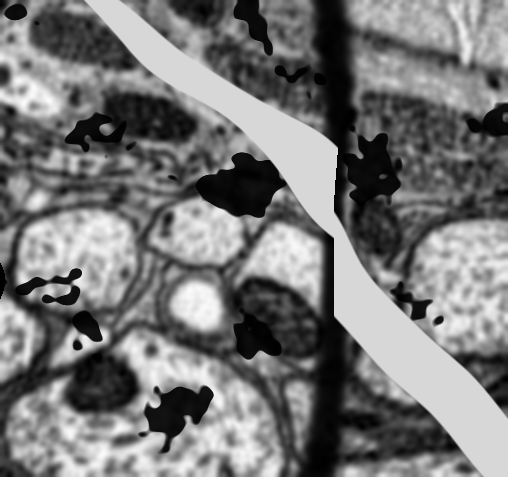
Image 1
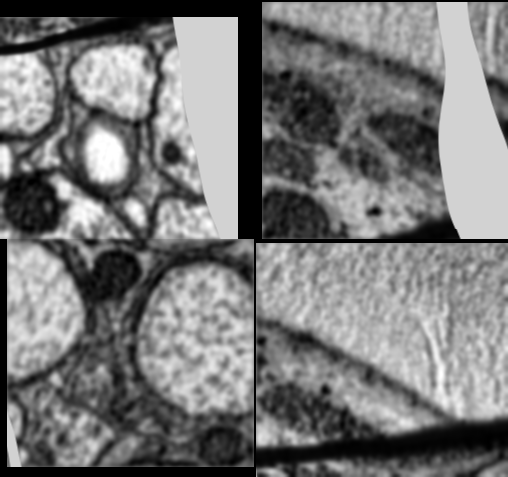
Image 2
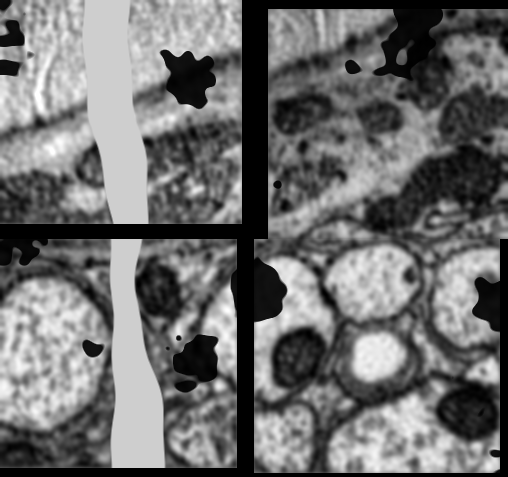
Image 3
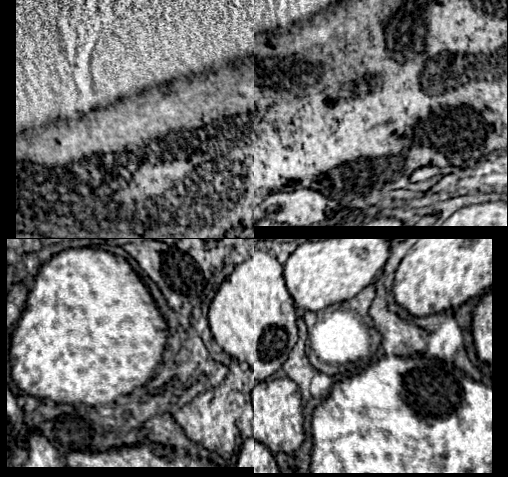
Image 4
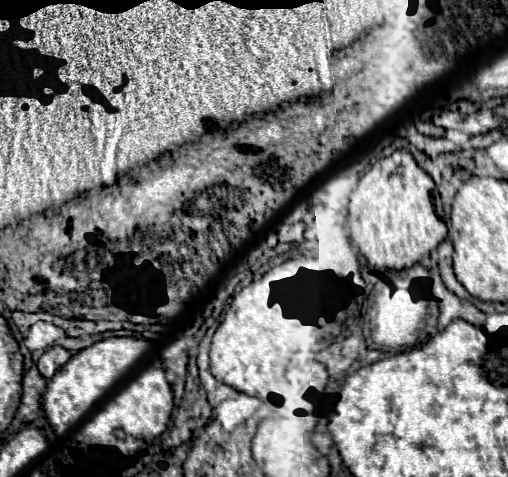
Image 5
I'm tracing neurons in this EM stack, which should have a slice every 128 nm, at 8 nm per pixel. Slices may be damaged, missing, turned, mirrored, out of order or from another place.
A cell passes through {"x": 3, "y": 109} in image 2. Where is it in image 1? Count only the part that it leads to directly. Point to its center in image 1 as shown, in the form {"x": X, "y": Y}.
{"x": 77, "y": 260}

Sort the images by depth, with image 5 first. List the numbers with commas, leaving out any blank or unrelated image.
5, 1, 3, 4, 2

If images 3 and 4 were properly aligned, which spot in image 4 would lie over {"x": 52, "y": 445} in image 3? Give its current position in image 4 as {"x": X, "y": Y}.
{"x": 108, "y": 413}

